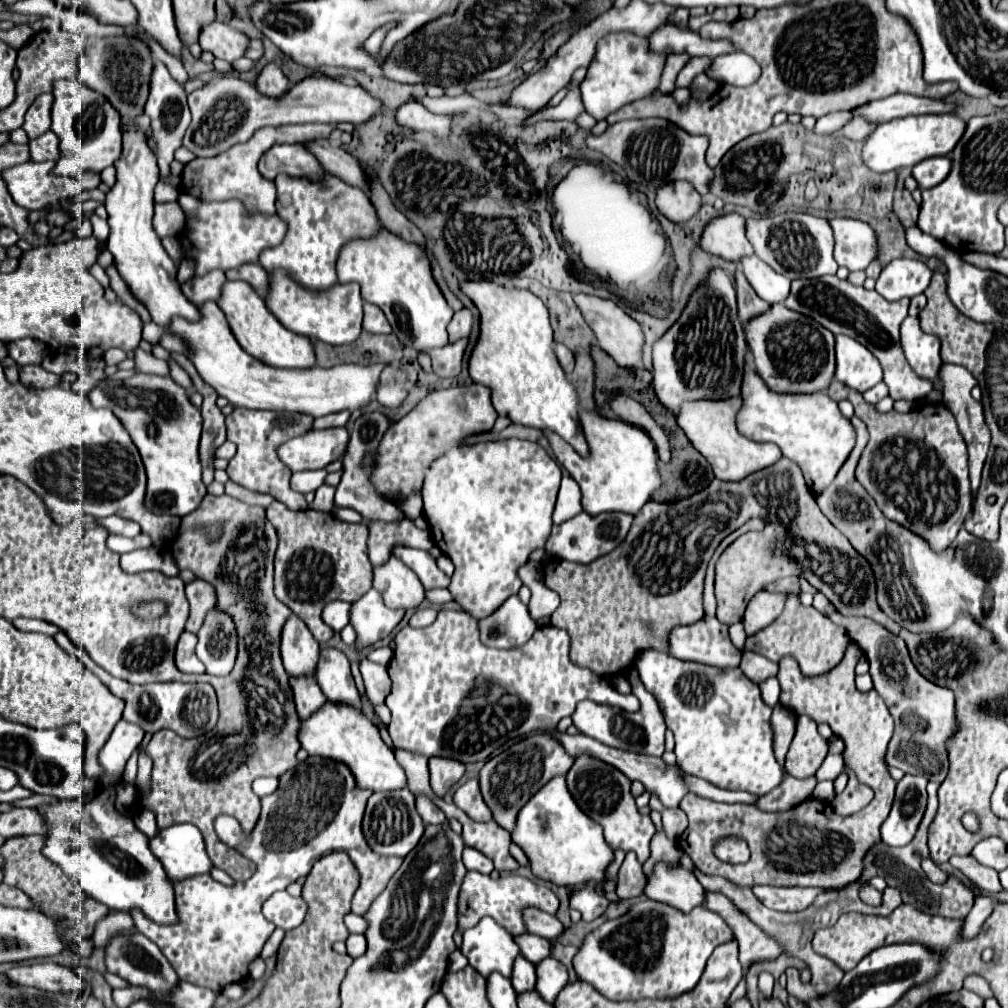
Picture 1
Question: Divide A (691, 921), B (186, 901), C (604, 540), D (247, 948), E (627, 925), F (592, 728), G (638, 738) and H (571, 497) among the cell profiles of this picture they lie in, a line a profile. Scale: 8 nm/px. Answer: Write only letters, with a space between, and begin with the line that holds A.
A E
B D
C
F G
H

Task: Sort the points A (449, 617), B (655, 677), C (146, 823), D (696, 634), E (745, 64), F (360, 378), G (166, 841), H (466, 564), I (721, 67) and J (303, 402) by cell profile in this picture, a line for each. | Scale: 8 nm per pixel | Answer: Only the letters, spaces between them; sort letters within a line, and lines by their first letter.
A
B
C
D
E I
F J
G
H

